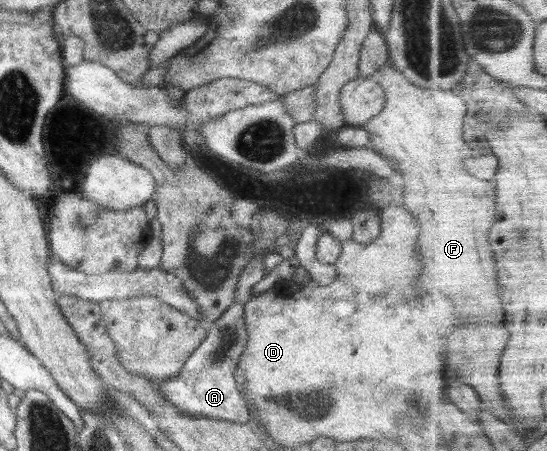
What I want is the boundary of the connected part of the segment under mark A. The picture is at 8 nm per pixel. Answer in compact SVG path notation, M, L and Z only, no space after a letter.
M234 302L213 323L207 325L207 334L204 341L190 354L184 362L179 374L159 382L159 393L165 397L178 412L184 412L186 416L196 418L208 418L208 420L224 420L226 422L247 424L249 421L249 409L240 393L235 378L235 369L239 365L240 356L246 347L248 332L245 326L245 305L242 302Z

